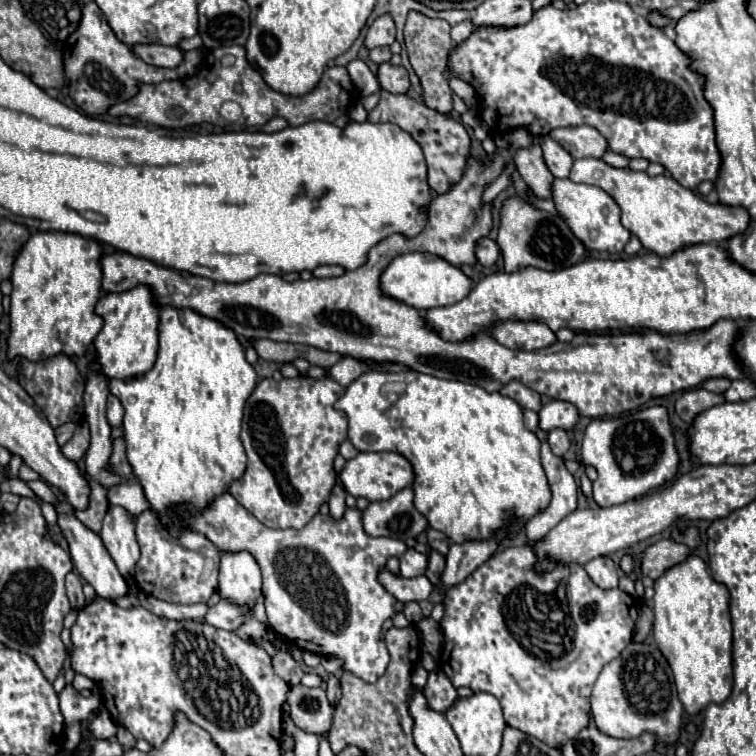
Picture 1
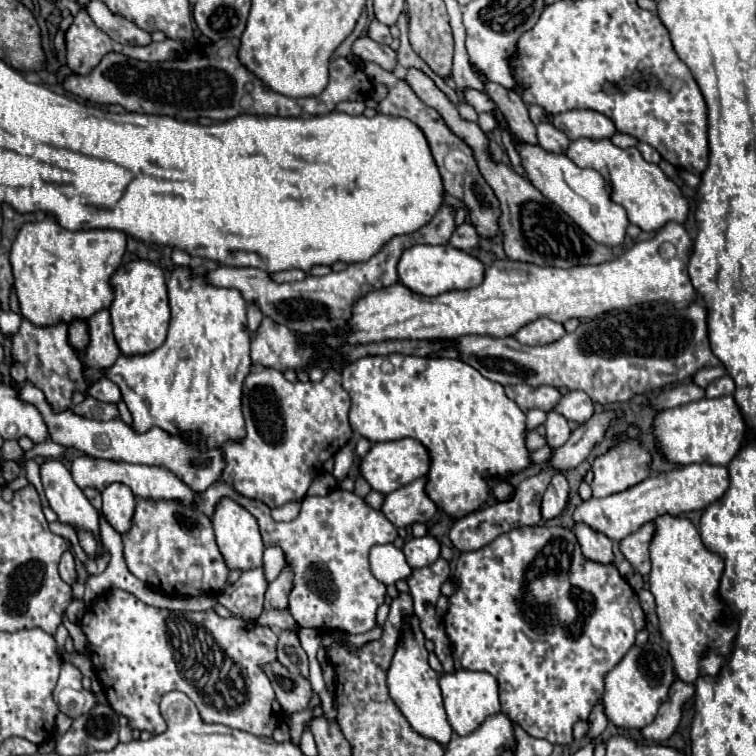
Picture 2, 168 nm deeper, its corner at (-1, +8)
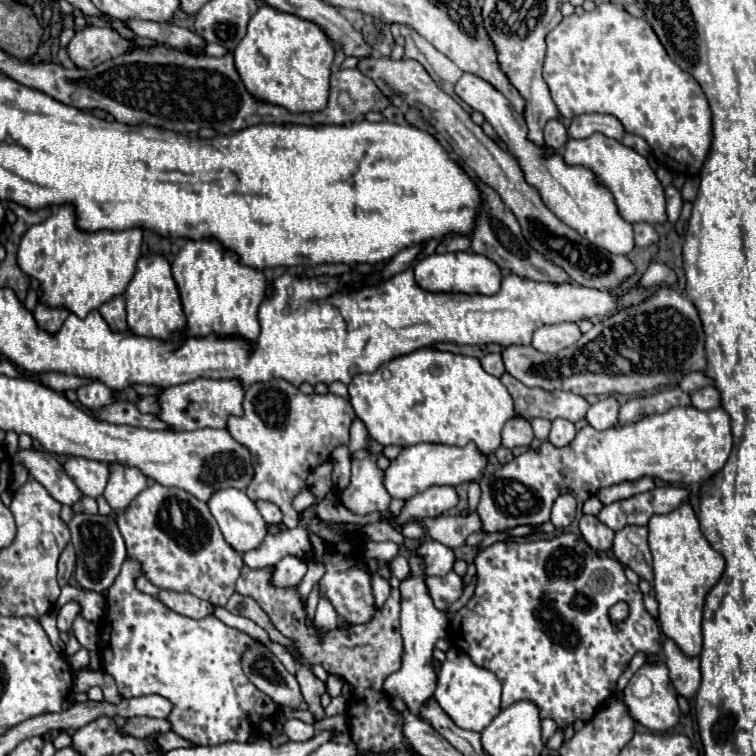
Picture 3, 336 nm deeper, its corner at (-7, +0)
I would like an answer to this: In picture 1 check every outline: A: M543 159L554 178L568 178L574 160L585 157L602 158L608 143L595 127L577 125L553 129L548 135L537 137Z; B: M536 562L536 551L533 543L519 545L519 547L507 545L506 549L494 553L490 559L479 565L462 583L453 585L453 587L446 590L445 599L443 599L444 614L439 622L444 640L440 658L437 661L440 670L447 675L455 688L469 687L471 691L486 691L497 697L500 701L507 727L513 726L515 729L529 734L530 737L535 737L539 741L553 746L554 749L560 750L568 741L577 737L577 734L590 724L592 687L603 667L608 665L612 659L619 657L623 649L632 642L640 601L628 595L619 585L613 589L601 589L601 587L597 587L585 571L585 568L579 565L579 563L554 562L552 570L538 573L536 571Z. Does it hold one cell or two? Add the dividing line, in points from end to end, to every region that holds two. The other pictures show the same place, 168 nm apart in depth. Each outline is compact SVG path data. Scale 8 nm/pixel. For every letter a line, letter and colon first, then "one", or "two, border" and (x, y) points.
A: two, border (548, 135), (556, 140), (574, 159)
B: one

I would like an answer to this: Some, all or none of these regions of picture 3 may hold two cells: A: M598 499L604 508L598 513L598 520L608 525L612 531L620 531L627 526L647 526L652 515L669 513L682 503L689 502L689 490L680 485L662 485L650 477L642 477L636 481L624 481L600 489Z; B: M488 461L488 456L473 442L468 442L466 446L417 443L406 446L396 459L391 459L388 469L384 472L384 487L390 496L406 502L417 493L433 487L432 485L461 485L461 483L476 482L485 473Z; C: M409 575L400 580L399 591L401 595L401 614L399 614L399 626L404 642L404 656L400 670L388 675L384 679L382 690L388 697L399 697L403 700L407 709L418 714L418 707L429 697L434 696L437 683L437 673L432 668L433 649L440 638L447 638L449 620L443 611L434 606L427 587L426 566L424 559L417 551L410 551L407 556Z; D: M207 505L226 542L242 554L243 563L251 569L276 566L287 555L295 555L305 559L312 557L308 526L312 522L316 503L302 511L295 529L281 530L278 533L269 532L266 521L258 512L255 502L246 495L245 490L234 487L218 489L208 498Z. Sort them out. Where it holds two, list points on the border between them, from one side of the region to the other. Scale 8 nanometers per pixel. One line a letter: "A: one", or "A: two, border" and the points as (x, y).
A: two, border (656, 484), (650, 490), (645, 490), (628, 498), (615, 500), (604, 506)
B: one
C: one
D: two, border (268, 531), (254, 548), (250, 548), (242, 554)

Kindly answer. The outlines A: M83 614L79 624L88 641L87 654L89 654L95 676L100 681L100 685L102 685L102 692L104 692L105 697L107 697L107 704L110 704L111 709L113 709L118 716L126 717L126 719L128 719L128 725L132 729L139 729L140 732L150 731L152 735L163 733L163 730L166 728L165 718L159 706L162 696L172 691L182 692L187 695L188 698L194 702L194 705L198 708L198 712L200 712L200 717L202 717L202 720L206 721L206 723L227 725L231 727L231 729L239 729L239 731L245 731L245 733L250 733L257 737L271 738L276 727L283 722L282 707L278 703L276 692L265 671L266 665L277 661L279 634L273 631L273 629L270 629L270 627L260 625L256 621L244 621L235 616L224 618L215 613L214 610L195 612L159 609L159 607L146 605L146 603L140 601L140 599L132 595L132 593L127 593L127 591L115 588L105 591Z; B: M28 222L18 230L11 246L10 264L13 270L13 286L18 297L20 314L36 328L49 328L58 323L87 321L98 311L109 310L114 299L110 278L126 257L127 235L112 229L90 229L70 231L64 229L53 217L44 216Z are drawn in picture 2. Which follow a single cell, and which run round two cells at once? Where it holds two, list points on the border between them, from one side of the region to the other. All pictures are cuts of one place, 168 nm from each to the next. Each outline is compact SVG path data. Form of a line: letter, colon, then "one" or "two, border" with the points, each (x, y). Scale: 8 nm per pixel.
A: one
B: one

